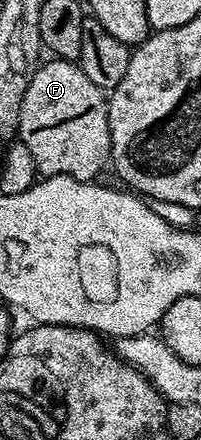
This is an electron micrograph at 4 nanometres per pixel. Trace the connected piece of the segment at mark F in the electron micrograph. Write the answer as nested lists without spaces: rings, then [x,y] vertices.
[[[50,59],[50,62],[39,64],[38,70],[32,75],[32,83],[28,83],[28,91],[24,91],[24,103],[20,103],[20,115],[16,126],[17,140],[31,151],[32,159],[35,161],[37,172],[42,177],[75,177],[77,181],[93,182],[94,177],[102,168],[107,168],[110,161],[110,124],[108,123],[108,104],[107,94],[100,88],[96,87],[96,83],[92,83],[92,79],[88,79],[88,75],[84,75],[82,66],[73,61],[64,61],[61,59]]]

